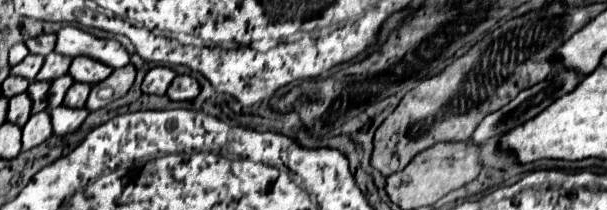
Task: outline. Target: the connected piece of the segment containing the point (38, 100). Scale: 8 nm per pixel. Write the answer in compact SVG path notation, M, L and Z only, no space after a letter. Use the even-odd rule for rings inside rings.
M31 82L29 84L29 90L27 94L31 96L33 100L33 112L41 112L47 108L47 92L49 92L49 86L51 82Z

